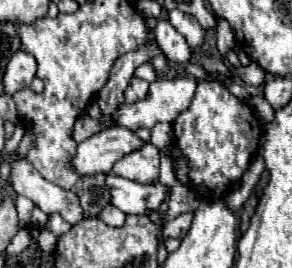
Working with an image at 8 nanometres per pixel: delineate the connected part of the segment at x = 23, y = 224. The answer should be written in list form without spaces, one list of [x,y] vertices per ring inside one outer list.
[[[18,196],[16,198],[16,208],[18,208],[18,226],[20,226],[20,230],[24,230],[30,224],[30,216],[32,216],[34,202],[28,200],[26,196]]]

